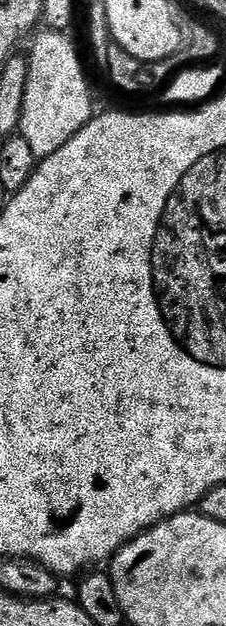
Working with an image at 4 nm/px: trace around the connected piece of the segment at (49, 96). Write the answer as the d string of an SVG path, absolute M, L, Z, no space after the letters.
M49 28L43 31L42 35L39 33L33 39L34 47L28 53L30 71L24 94L24 112L21 113L18 129L38 160L64 148L70 137L89 124L96 113L94 102L90 99L90 86L86 83L86 74L78 59L78 50L69 38L71 35Z

